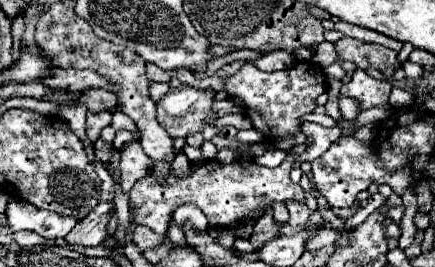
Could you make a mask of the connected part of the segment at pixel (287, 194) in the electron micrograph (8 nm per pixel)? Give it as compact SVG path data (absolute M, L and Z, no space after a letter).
M287 156L283 164L275 168L267 168L257 164L253 158L237 158L231 164L222 164L219 160L201 160L191 164L189 176L177 176L169 172L163 182L151 172L147 178L139 180L133 190L129 192L131 202L135 206L135 222L145 224L155 234L165 236L171 224L173 212L183 204L195 204L203 210L209 224L219 230L235 230L241 226L243 220L249 218L253 212L269 212L275 202L295 200L305 204L305 192L299 184L289 180L289 172L293 168L295 156Z

